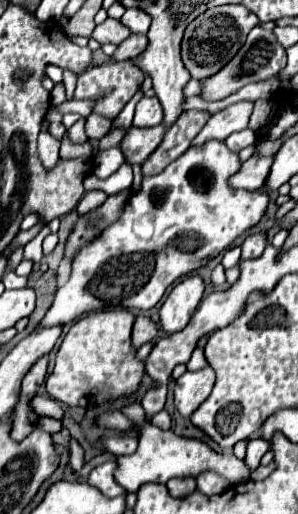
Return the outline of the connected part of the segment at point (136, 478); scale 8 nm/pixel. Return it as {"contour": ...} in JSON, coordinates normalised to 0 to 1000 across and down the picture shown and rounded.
{"contour":[[[423,780],[409,802],[460,821],[477,837],[470,866],[463,866],[456,881],[396,889],[396,912],[389,912],[383,928],[423,955],[463,955],[463,947],[477,940],[557,940],[577,928],[664,928],[685,916],[718,916],[718,920],[745,924],[752,932],[765,932],[779,944],[839,932],[832,909],[785,881],[772,881],[772,877],[725,881],[698,862],[685,862],[671,854],[604,850],[584,839],[550,839],[537,831],[517,831],[510,823],[490,823],[490,805],[473,784]]]}

